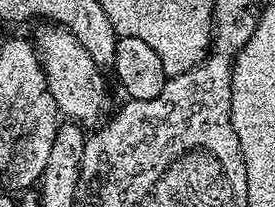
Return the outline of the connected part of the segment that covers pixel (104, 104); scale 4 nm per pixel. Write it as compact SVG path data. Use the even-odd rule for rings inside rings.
M55 24L41 25L41 30L34 37L36 53L44 65L44 75L48 87L65 119L79 123L84 128L96 128L109 117L108 82L104 79L105 71L94 64L94 56L78 44L78 40L69 30Z

